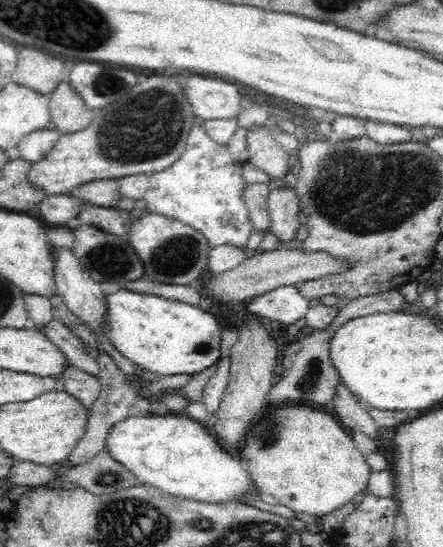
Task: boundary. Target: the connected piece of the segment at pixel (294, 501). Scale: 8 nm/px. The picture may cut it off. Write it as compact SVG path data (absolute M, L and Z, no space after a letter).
M296 406L288 410L278 410L272 414L274 420L274 442L262 444L260 438L248 439L248 446L244 450L256 450L248 452L245 462L242 462L248 471L249 477L257 484L262 491L272 495L279 504L284 504L293 512L304 512L304 514L320 515L330 514L336 508L353 502L365 493L369 483L371 468L366 463L366 458L354 448L350 436L346 434L343 427L334 414L325 413L307 406Z

